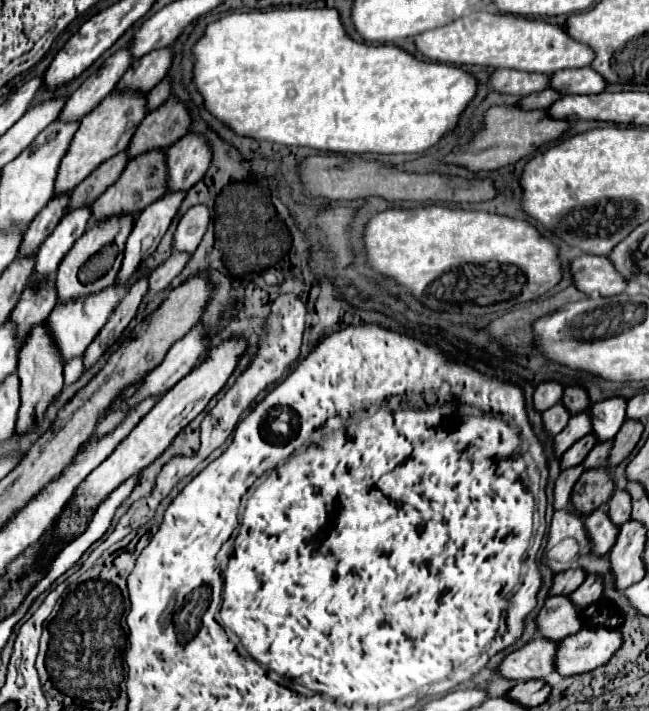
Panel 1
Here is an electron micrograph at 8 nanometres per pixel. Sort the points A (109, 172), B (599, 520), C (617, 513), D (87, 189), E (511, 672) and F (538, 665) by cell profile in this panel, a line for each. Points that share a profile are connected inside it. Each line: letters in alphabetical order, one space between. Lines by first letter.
A D
B
C
E F

